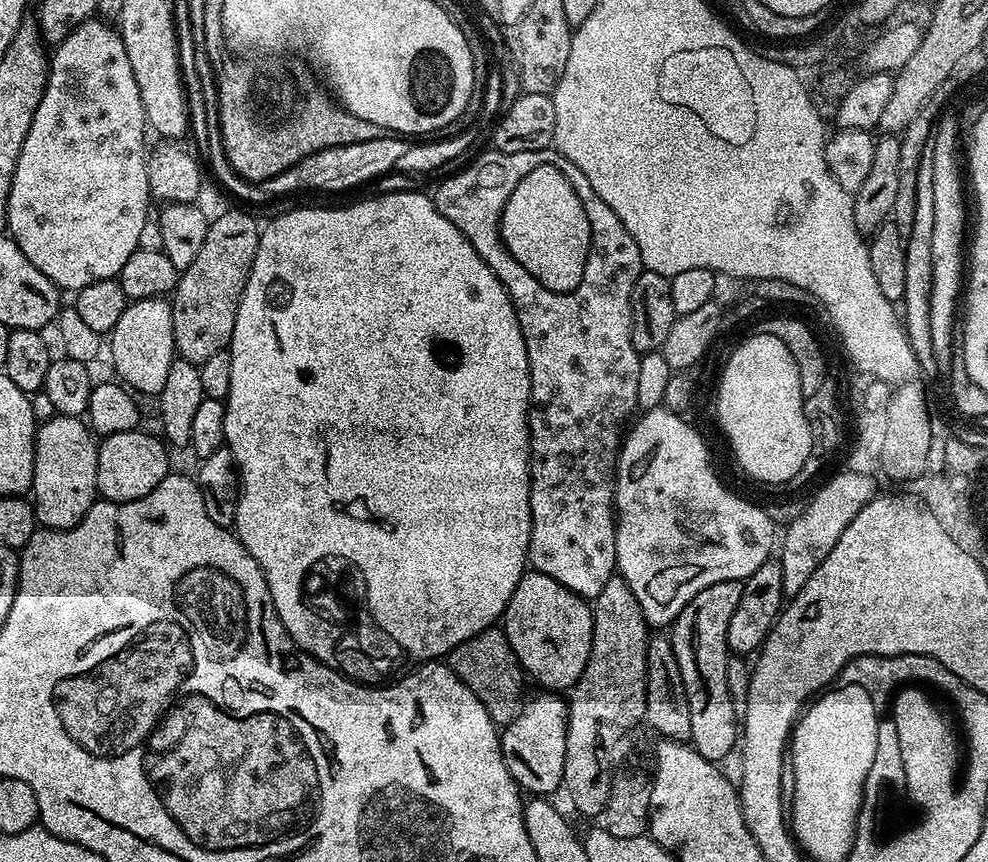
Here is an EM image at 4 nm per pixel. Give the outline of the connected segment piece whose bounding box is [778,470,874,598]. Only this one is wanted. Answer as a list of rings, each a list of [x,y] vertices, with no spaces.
[[[842,470],[837,476],[832,476],[812,496],[812,501],[793,518],[788,529],[783,529],[784,545],[779,545],[778,559],[782,566],[782,586],[785,597],[796,596],[810,582],[810,574],[818,570],[818,566],[834,550],[842,530],[854,522],[858,510],[870,503],[874,495],[872,489],[873,477],[862,473]]]

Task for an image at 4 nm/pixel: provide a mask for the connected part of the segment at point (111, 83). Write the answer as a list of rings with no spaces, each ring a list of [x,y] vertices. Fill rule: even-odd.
[[[104,24],[100,28],[100,40],[76,39],[75,35],[67,36],[61,44],[55,45],[51,53],[48,85],[42,94],[42,102],[38,102],[38,110],[34,110],[26,142],[22,142],[22,150],[18,154],[18,166],[14,170],[10,186],[6,229],[7,235],[11,236],[18,250],[22,250],[22,254],[26,254],[26,258],[30,258],[30,262],[34,262],[34,266],[38,266],[38,270],[42,270],[42,274],[46,274],[46,278],[50,278],[61,290],[79,290],[90,286],[90,282],[119,277],[122,266],[126,266],[126,258],[130,258],[130,254],[134,254],[136,249],[141,247],[140,235],[144,232],[144,223],[148,220],[148,204],[150,205],[148,158],[146,147],[144,148],[146,121],[138,82],[135,81],[130,58],[124,49],[123,38],[115,27],[110,28]]]

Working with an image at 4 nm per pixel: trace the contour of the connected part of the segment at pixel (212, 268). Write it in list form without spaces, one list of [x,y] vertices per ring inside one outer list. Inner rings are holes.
[[[235,210],[226,211],[222,218],[211,221],[206,230],[206,242],[198,250],[198,258],[179,273],[176,291],[171,293],[172,321],[176,356],[194,365],[225,351],[232,343],[238,306],[250,278],[254,254],[262,228],[252,216]]]

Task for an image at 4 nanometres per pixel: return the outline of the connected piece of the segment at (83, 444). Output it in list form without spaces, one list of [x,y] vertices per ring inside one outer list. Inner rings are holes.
[[[52,414],[49,417],[36,430],[34,478],[30,492],[36,495],[37,521],[44,528],[59,530],[75,526],[98,499],[98,440],[91,427],[79,416]]]

